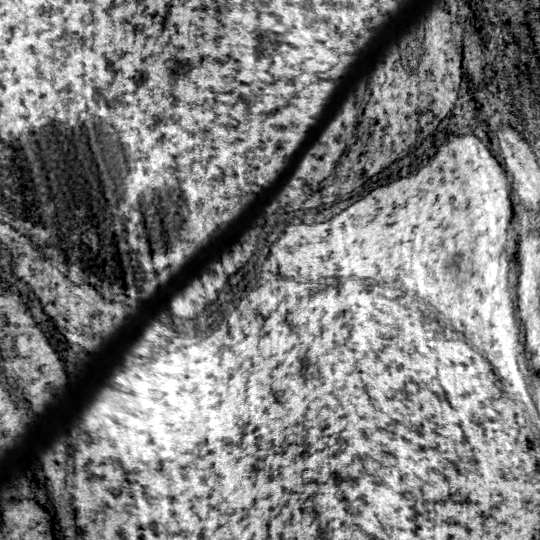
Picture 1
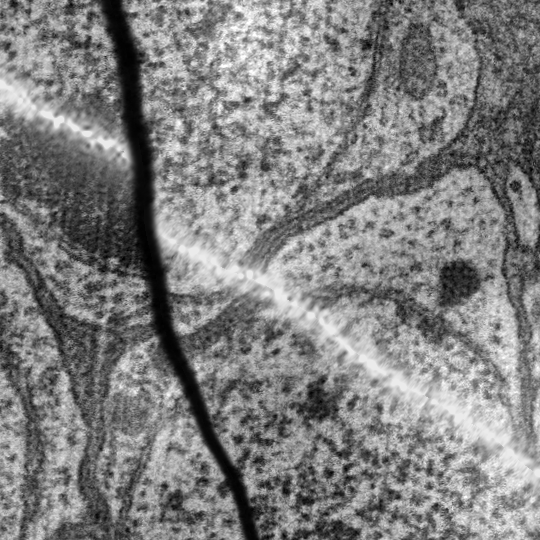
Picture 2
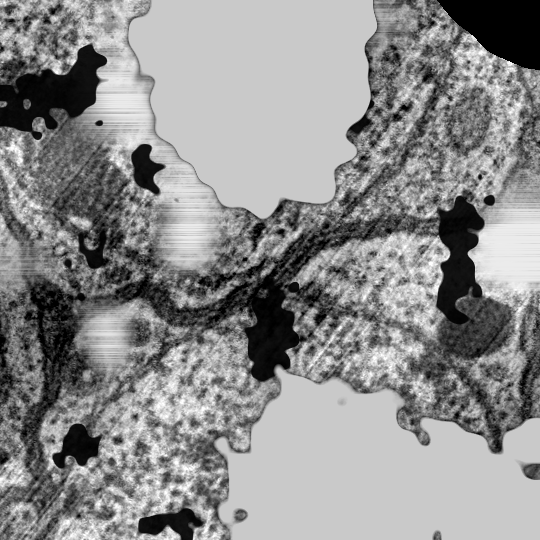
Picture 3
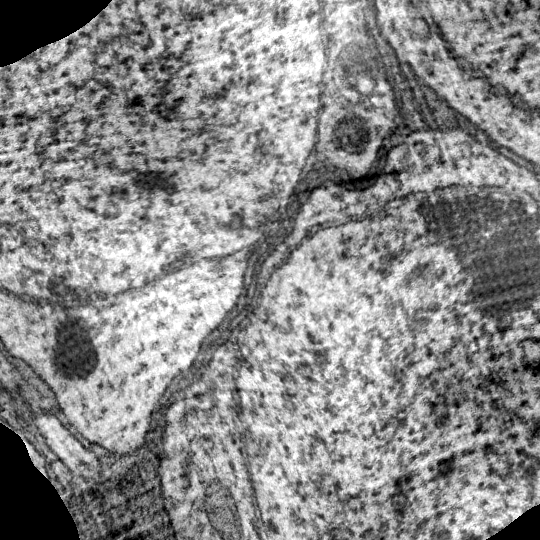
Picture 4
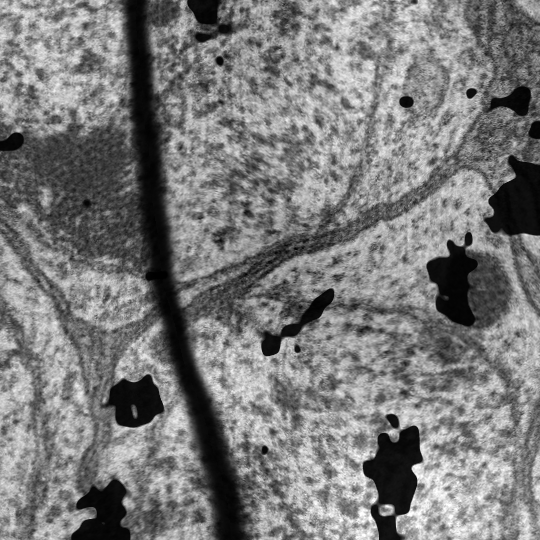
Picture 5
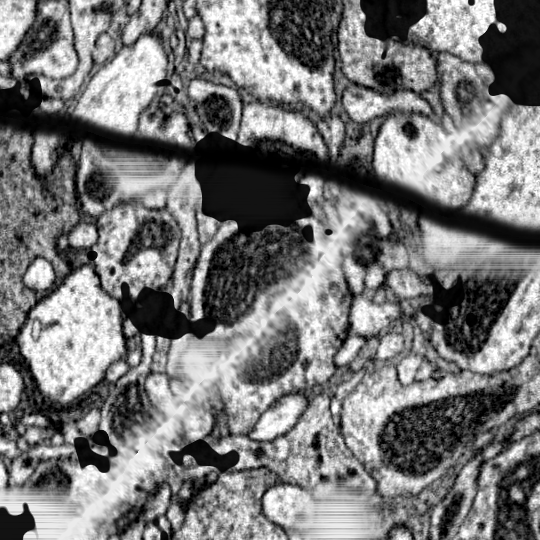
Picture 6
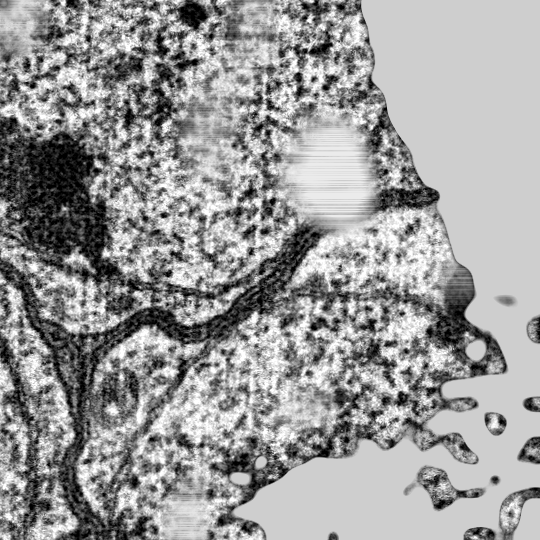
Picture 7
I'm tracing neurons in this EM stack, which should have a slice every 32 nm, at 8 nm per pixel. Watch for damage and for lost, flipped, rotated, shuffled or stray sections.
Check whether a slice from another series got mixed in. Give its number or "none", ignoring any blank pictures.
6

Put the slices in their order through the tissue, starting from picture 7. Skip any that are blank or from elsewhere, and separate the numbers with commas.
7, 3, 5, 4, 2, 1

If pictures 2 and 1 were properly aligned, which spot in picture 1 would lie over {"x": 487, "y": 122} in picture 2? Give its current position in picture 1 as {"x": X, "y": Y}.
{"x": 476, "y": 95}

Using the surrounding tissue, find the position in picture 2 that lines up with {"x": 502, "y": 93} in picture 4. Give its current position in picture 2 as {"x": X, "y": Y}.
{"x": 4, "y": 334}

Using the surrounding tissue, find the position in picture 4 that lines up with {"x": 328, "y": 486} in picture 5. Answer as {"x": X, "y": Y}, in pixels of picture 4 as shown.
{"x": 83, "y": 130}

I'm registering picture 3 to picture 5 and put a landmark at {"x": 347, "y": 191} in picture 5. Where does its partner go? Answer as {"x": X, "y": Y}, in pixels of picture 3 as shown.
{"x": 370, "y": 186}

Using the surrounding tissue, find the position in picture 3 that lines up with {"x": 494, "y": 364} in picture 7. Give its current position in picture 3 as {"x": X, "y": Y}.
{"x": 471, "y": 407}

